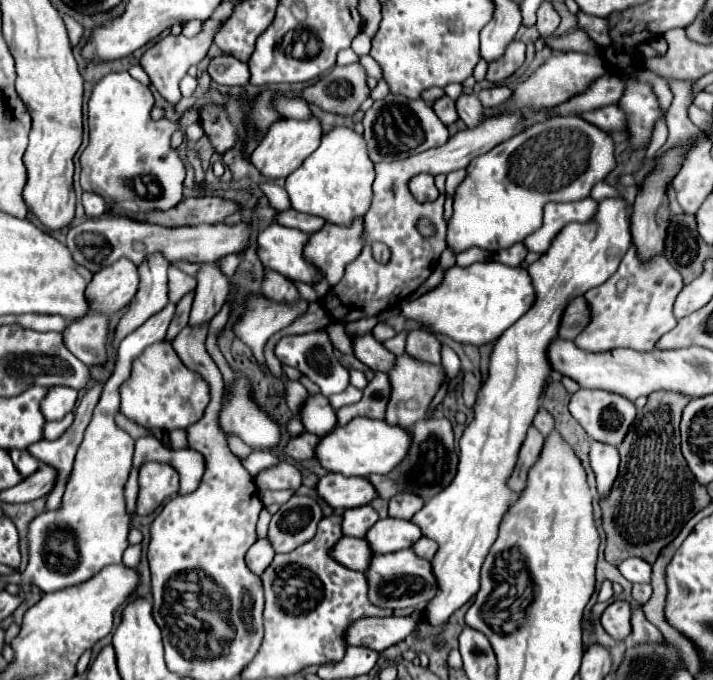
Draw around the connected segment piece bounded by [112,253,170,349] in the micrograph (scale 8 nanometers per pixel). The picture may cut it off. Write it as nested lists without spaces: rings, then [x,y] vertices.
[[[158,253],[138,267],[140,287],[128,311],[122,315],[122,319],[114,329],[114,341],[112,341],[114,349],[118,349],[120,341],[126,335],[136,331],[138,325],[142,325],[154,313],[162,311],[162,307],[168,303],[168,279],[166,279],[168,267],[170,267],[168,261],[162,259]]]

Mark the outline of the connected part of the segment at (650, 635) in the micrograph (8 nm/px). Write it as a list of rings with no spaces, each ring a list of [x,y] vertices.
[[[642,607],[632,611],[632,635],[630,635],[630,643],[664,643],[662,633],[644,617]]]

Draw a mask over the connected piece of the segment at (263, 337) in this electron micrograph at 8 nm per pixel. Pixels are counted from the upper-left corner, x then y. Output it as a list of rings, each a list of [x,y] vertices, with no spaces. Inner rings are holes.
[[[250,297],[248,309],[236,321],[236,335],[252,349],[256,361],[263,370],[267,369],[264,357],[264,343],[280,329],[290,325],[298,315],[306,311],[306,301],[296,301],[292,305],[276,305],[266,301],[264,297]]]

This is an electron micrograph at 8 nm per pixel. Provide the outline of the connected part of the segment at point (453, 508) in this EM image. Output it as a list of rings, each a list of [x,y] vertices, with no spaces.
[[[608,197],[598,203],[598,213],[592,223],[570,223],[564,227],[552,241],[552,247],[528,267],[536,303],[528,309],[528,315],[518,319],[494,345],[488,379],[474,405],[474,421],[460,439],[458,473],[442,493],[426,501],[412,517],[412,523],[420,527],[422,535],[438,543],[436,557],[430,563],[440,591],[432,603],[424,605],[424,623],[432,627],[444,625],[456,609],[476,595],[480,587],[480,567],[498,537],[498,527],[508,505],[516,499],[516,493],[506,487],[506,479],[512,475],[520,445],[540,407],[540,395],[552,371],[546,347],[558,335],[566,303],[612,277],[630,245],[628,203],[622,197]]]

